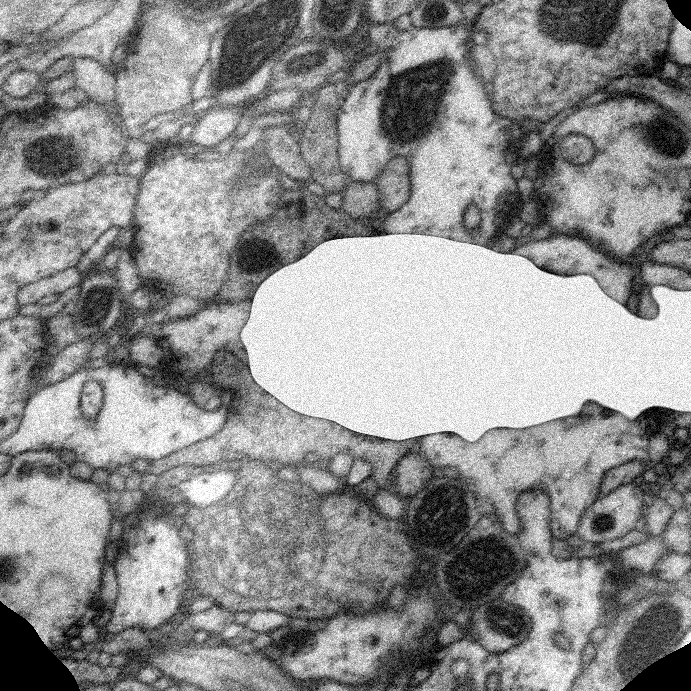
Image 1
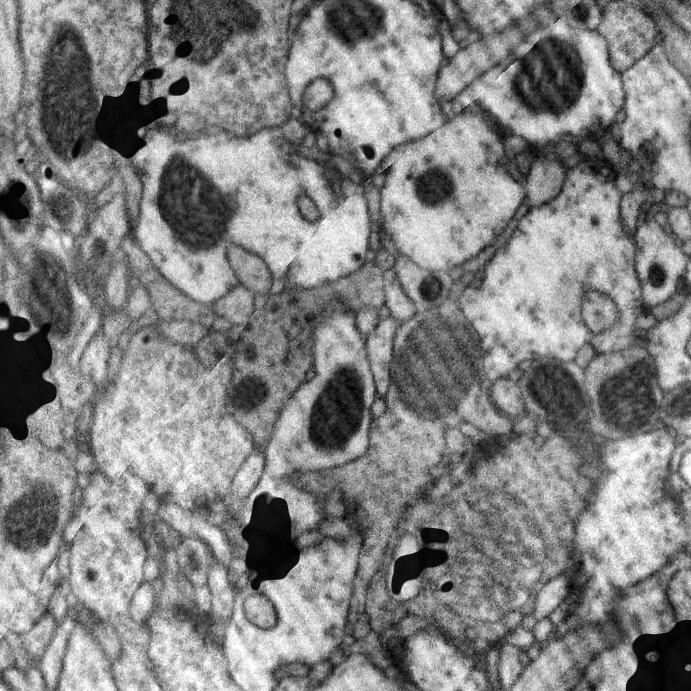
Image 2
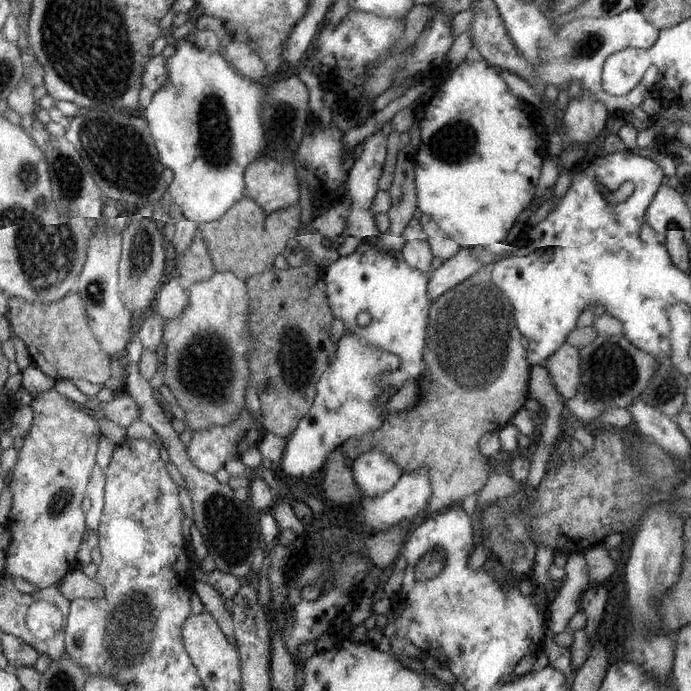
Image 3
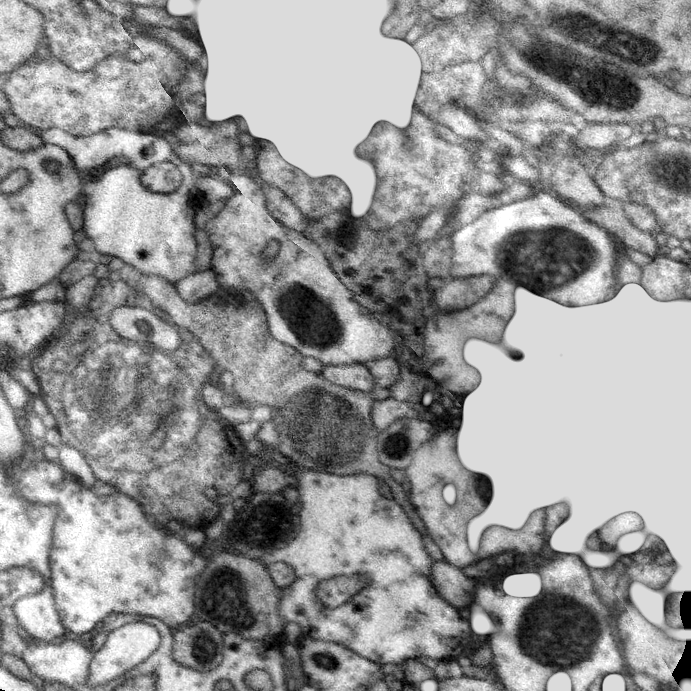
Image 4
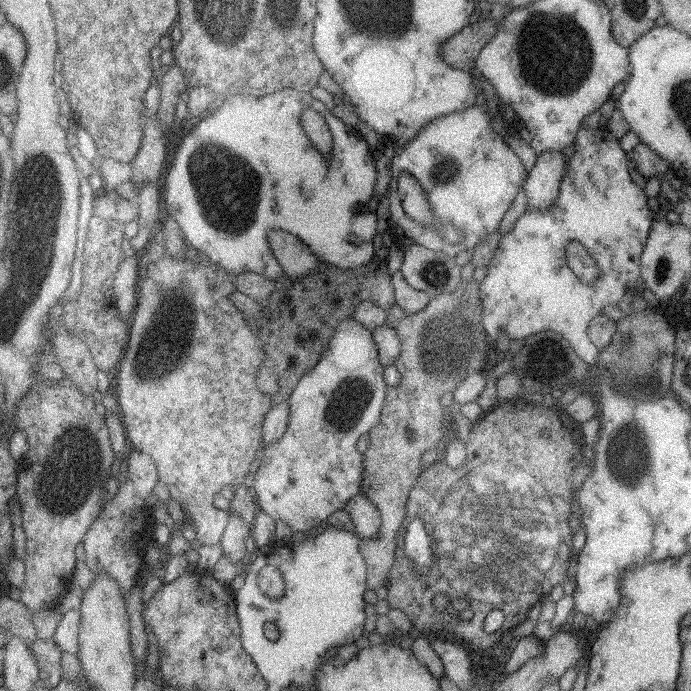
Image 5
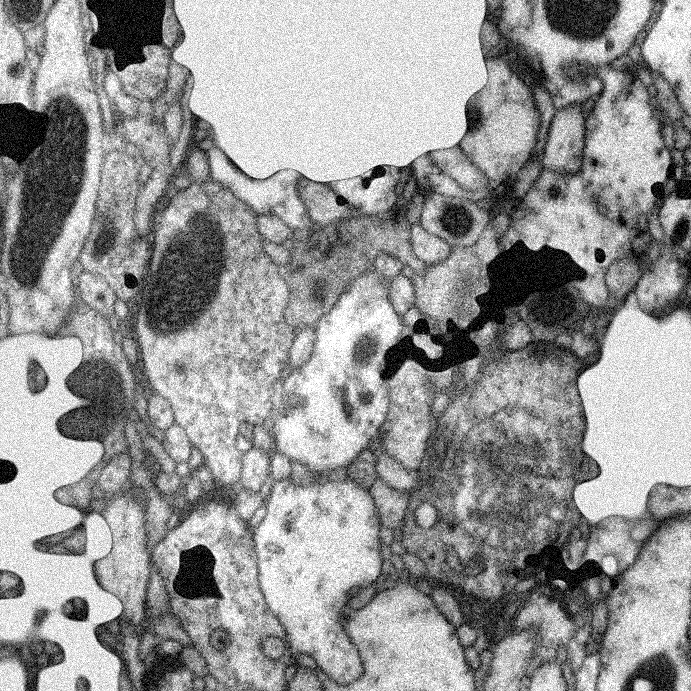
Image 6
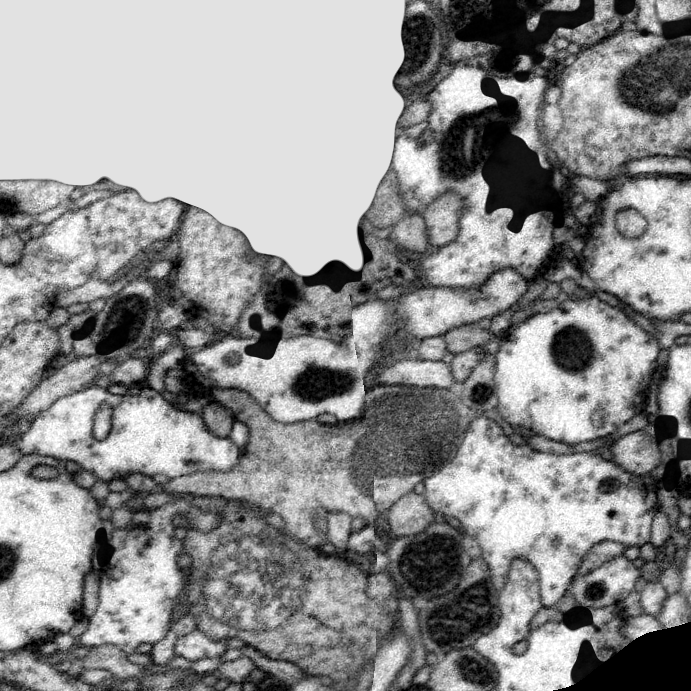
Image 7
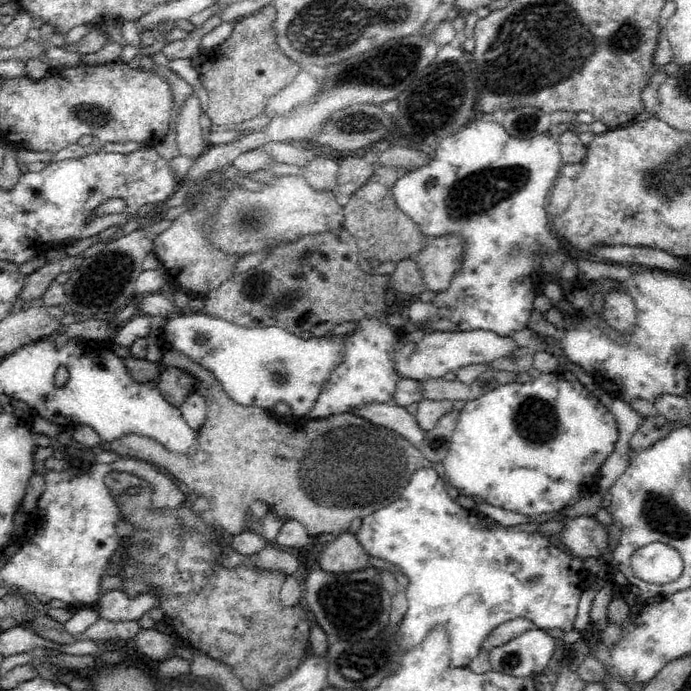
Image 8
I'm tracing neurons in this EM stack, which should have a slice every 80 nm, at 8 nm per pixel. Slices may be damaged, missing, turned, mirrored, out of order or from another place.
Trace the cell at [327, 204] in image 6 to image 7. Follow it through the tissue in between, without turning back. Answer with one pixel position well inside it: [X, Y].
[441, 215]

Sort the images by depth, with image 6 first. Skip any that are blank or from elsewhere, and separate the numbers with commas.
6, 5, 4, 2, 1, 7, 8, 3

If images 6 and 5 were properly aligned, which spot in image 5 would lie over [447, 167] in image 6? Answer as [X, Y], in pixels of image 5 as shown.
[423, 222]

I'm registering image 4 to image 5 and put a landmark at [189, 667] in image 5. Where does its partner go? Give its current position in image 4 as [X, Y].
[115, 71]

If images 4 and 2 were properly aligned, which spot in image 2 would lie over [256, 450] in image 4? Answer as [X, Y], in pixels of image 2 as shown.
[480, 422]

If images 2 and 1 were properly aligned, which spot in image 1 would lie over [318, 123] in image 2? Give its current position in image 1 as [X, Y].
[550, 164]

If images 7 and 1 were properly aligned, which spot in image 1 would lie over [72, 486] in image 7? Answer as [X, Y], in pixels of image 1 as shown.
[72, 477]

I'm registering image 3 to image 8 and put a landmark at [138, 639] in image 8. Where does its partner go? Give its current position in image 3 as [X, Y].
[581, 590]

